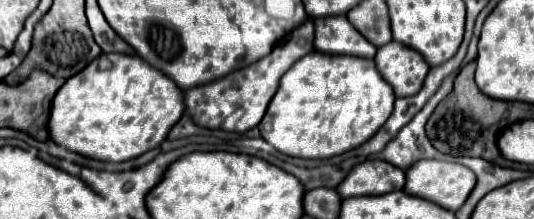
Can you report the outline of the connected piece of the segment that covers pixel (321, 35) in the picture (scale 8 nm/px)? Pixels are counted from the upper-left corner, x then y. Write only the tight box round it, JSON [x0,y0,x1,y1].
[314,17,378,59]

